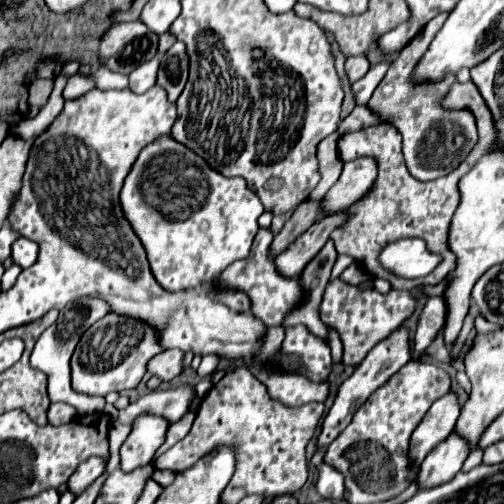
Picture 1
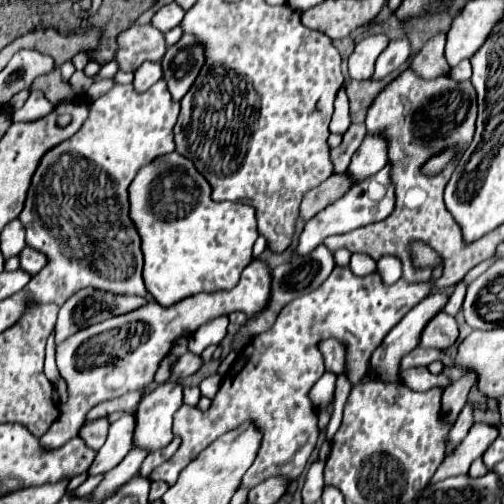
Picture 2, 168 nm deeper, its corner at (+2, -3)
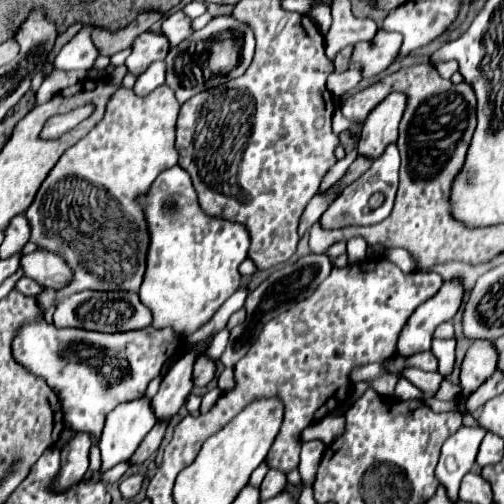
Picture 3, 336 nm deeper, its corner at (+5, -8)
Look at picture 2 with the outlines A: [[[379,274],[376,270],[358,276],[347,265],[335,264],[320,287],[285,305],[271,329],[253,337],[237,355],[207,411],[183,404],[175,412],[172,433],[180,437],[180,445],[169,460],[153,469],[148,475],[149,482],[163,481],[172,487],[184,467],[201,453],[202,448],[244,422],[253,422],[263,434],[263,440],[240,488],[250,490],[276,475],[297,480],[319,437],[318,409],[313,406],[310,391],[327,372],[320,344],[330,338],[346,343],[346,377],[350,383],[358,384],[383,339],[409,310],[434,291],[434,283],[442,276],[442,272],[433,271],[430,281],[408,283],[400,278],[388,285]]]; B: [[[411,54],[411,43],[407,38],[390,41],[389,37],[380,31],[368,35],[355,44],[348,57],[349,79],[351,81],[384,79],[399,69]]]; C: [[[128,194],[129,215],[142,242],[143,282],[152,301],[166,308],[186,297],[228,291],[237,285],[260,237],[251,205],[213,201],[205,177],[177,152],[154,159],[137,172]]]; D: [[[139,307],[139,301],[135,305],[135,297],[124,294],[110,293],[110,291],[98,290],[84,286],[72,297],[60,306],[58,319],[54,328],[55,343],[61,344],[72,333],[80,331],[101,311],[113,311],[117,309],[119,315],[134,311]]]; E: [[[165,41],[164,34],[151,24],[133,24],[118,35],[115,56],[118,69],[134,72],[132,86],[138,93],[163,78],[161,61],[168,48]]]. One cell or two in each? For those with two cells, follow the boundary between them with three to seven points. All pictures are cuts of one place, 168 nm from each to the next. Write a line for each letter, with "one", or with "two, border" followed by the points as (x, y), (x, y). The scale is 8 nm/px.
A: one
B: two, border (390, 41), (375, 61), (372, 78)
C: one
D: one
E: two, border (160, 62), (145, 60), (134, 72)

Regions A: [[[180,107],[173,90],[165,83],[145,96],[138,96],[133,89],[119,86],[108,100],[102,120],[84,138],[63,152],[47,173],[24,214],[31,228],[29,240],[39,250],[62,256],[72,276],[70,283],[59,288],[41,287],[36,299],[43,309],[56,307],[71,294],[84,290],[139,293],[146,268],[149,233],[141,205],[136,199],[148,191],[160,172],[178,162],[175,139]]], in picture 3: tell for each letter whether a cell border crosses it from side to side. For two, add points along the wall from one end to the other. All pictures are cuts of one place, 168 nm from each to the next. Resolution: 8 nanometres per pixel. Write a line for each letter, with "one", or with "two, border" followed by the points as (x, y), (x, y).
A: one

